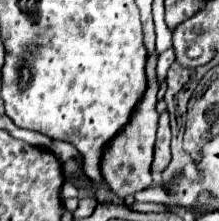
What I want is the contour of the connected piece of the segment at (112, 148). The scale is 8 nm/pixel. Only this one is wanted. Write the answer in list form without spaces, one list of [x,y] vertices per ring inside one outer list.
[[[157,52],[149,54],[147,58],[147,92],[143,94],[143,100],[139,102],[139,108],[135,108],[131,120],[125,124],[123,132],[103,148],[103,160],[101,160],[101,174],[107,182],[107,186],[121,198],[135,194],[139,190],[145,190],[151,186],[151,160],[153,160],[153,144],[155,144],[155,132],[157,132]]]

